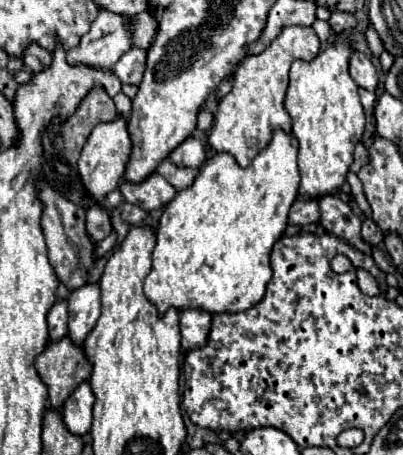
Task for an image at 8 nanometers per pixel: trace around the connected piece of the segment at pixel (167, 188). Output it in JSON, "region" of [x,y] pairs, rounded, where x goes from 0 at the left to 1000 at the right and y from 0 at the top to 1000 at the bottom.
{"region":[[[392,380],[372,385],[362,398],[333,407],[318,398],[303,398],[298,420],[308,429],[313,442],[323,442],[328,451],[347,451],[362,464],[382,464],[397,459],[407,451],[417,451],[432,433],[437,433],[437,415]]]}

